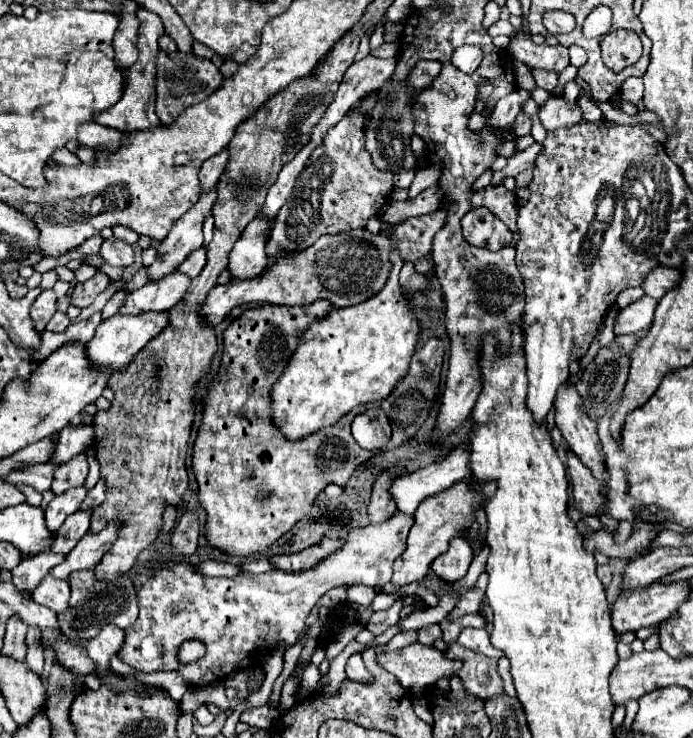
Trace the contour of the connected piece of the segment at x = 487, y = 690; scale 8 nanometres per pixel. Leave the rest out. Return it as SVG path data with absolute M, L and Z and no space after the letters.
M456 640L448 642L446 654L448 658L460 658L460 662L464 662L464 666L460 668L460 674L456 676L460 678L464 690L468 690L468 696L480 698L480 702L486 702L488 698L496 698L504 692L504 684L498 674L494 658L476 654L460 646Z

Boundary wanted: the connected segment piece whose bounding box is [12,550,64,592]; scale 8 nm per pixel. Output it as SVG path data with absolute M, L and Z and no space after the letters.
M50 550L38 556L26 558L20 562L20 566L12 570L12 584L20 592L34 592L36 586L50 574L50 570L58 566L62 560L64 560L62 554L54 554Z

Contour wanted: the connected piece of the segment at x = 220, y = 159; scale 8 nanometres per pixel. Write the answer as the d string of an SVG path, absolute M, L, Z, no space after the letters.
M222 150L220 154L208 158L202 168L200 168L200 184L202 184L202 192L208 192L216 186L222 170L224 170L224 164L228 162L228 150Z

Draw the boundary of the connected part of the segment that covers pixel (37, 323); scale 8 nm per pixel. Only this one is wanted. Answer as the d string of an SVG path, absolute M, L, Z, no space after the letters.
M54 290L40 292L40 296L34 300L34 304L30 308L30 318L32 318L34 328L38 330L38 334L44 332L46 324L54 316L54 312L56 312L56 294L54 294Z

